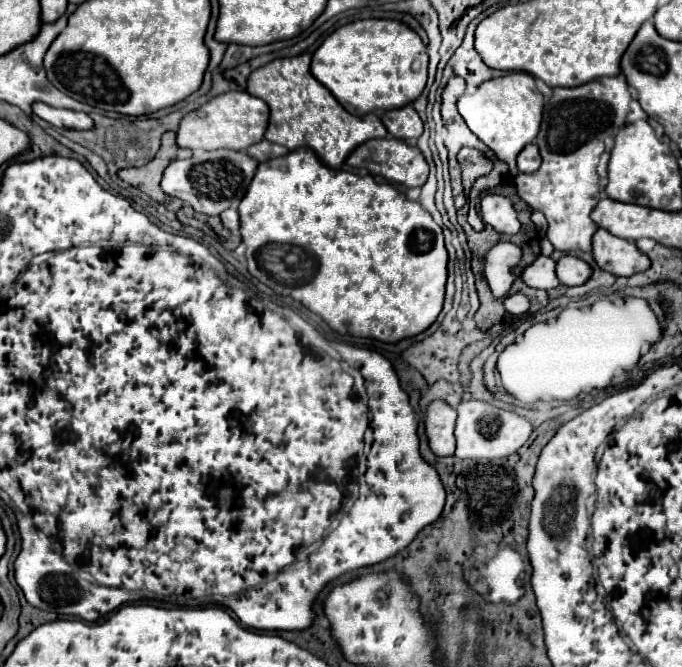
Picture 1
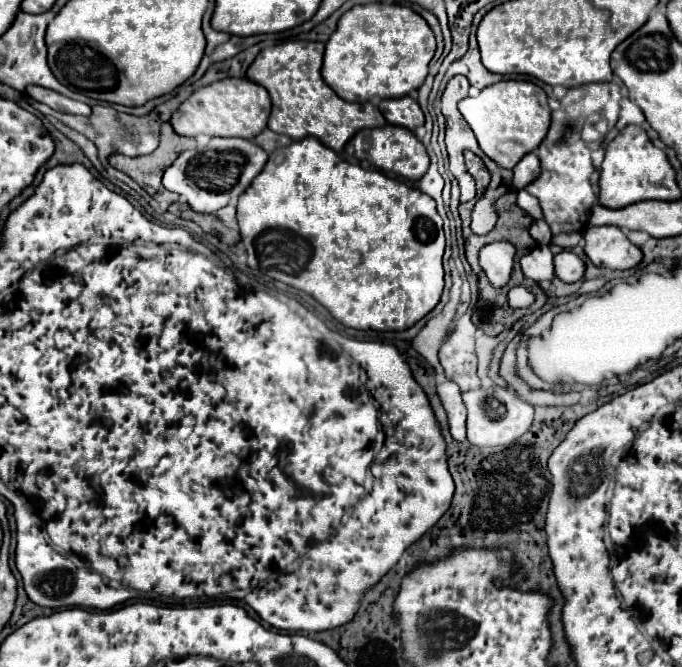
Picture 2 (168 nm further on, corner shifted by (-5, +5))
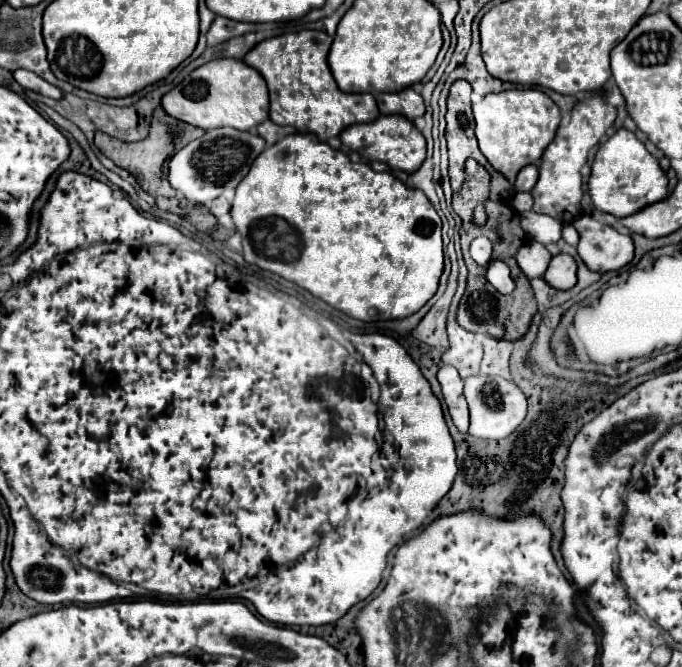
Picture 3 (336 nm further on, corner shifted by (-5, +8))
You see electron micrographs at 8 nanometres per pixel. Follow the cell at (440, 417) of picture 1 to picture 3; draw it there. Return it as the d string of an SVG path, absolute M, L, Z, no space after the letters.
M443 365L437 373L437 379L441 383L443 397L449 407L449 415L453 419L453 425L459 429L459 433L467 433L469 411L467 411L467 401L463 397L463 379L459 377L457 369L453 369L451 365Z

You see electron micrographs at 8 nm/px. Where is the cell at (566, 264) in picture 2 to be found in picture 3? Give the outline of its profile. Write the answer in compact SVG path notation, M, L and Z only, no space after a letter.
M559 253L551 259L543 279L555 289L571 289L577 283L577 263L571 255Z

